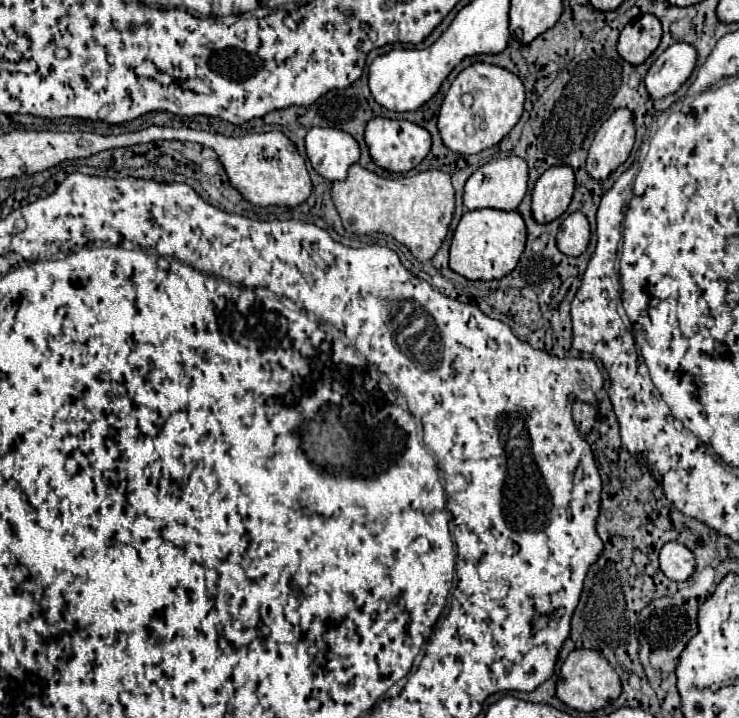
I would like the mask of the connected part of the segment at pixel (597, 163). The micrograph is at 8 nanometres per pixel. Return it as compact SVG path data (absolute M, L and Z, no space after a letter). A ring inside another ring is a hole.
M618 108L600 126L588 158L586 170L594 180L604 180L614 172L630 154L634 146L634 112L628 108Z

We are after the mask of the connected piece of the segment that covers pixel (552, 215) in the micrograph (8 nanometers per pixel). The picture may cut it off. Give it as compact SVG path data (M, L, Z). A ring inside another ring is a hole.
M552 166L536 182L532 190L532 214L540 224L562 216L572 200L576 186L574 170L570 166Z

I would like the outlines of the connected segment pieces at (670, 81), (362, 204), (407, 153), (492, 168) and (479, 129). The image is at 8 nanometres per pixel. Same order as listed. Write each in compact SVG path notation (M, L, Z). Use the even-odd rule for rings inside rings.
M674 42L650 66L646 88L652 98L674 94L692 74L696 66L696 48L688 42Z
M354 164L350 166L346 180L334 182L332 200L348 232L384 232L394 236L398 242L406 244L420 262L430 262L434 258L448 234L454 214L454 186L450 174L442 170L424 170L414 176L384 178L360 164Z
M382 116L372 118L368 122L364 138L368 142L372 160L378 166L382 166L390 172L408 172L408 170L412 170L414 166L418 166L426 158L426 154L430 152L430 146L432 146L430 132L424 126L418 126L418 124L408 122L408 120L392 120L392 118L382 118Z
M508 156L490 160L488 164L480 166L466 182L464 188L464 206L468 210L482 210L482 208L498 208L498 210L516 210L528 190L528 164L520 156Z
M486 62L470 64L454 78L440 108L438 130L444 144L452 152L460 154L478 154L486 148L496 146L520 120L524 112L524 98L526 92L522 80L510 70ZM464 96L472 100L468 106L462 102Z

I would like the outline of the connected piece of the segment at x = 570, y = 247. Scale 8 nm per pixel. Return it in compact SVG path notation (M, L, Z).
M572 212L556 234L560 252L566 256L580 256L590 242L590 224L582 212Z

